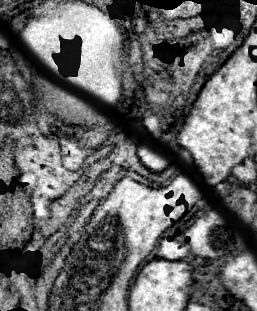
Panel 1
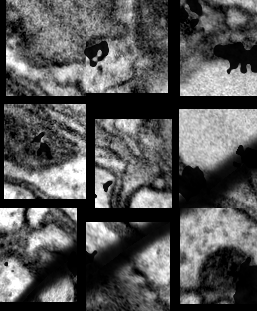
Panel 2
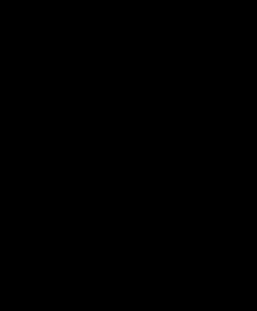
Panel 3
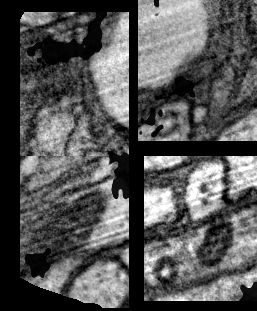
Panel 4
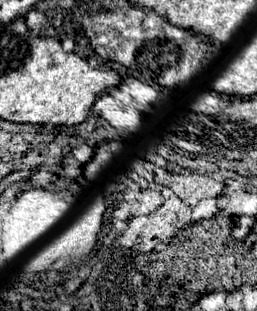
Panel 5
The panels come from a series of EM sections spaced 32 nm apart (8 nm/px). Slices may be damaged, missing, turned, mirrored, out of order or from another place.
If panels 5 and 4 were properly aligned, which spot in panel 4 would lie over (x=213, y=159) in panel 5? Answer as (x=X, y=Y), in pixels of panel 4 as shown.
(x=54, y=204)

